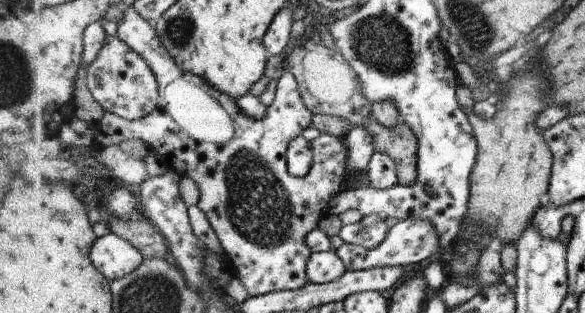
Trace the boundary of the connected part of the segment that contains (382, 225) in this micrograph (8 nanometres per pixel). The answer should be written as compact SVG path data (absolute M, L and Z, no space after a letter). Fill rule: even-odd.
M369 214L355 224L342 225L338 234L344 243L353 243L371 250L385 240L394 223L394 220L383 218L381 214Z

